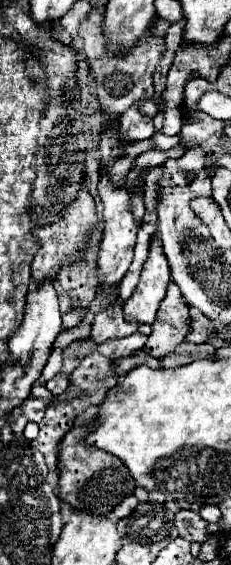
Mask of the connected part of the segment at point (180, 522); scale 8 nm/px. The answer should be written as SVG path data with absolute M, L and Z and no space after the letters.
M180 510L174 514L174 524L178 528L178 534L188 542L204 542L206 540L206 520L192 512L192 510Z

